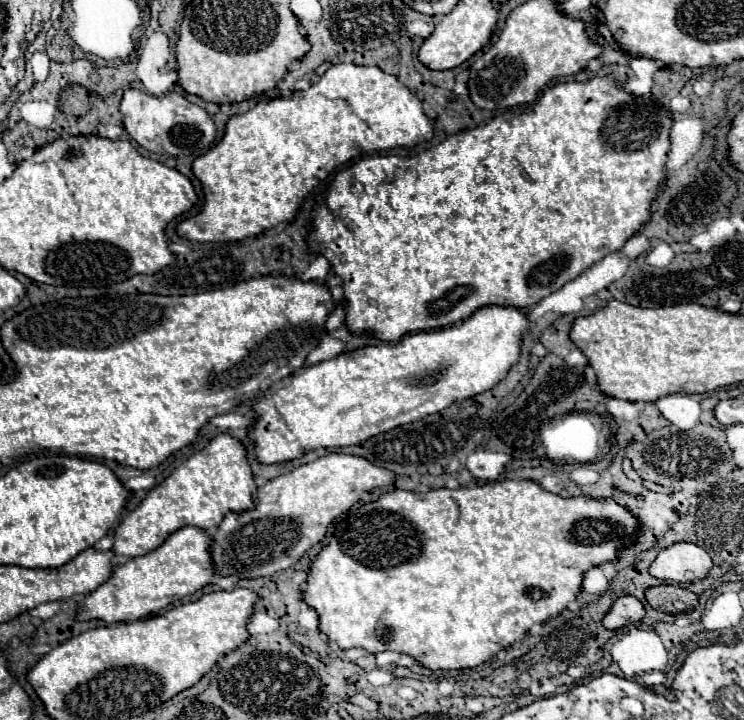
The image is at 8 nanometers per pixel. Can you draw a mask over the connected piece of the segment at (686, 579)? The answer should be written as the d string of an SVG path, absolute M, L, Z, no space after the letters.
M675 543L663 549L651 563L649 573L673 583L695 583L709 575L713 561L709 553L695 543Z

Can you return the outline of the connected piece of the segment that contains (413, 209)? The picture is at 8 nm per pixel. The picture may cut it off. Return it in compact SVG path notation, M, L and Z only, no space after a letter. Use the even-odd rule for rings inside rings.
M605 75L581 83L557 83L545 89L537 103L525 109L527 111L509 109L481 127L447 137L441 145L427 149L421 155L365 155L353 167L337 173L335 181L329 185L325 199L313 211L315 229L309 235L309 251L327 257L331 269L343 279L343 291L347 299L345 323L353 333L373 331L383 341L399 341L407 333L435 331L465 321L473 311L485 305L513 305L519 309L527 309L543 297L559 291L565 283L573 281L577 275L581 275L585 269L589 269L609 253L619 251L625 241L635 235L643 223L647 223L651 203L657 199L667 175L665 165L671 145L669 129L673 125L673 119L665 115L663 105L655 105L651 103L651 99L645 101L645 97L627 93L615 83L613 75ZM407 163L411 163L413 167L403 169L403 165Z

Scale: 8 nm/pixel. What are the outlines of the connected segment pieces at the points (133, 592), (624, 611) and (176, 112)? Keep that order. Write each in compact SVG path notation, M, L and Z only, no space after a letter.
M183 527L171 533L167 541L153 553L135 557L125 565L117 565L111 579L85 597L79 607L79 621L135 621L193 595L195 591L209 585L213 577L215 569L211 559L211 535L199 527Z
M623 595L615 601L611 611L603 617L603 627L605 629L621 629L631 623L639 623L645 617L645 609L639 599L631 595Z
M127 89L121 99L121 115L127 133L141 147L155 153L169 153L173 157L177 155L199 157L211 149L217 137L217 129L211 115L203 107L187 101L183 95L175 91L163 97L155 97L139 89Z

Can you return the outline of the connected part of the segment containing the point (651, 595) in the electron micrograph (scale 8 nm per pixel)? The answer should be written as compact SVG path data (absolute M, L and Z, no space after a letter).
M659 585L659 587L649 587L647 593L647 603L663 613L677 613L673 603L683 601L687 605L687 611L693 611L699 605L699 599L695 593L687 591L681 585Z

